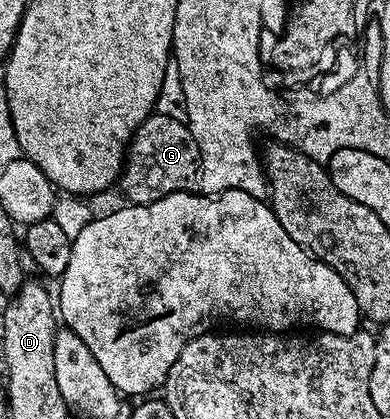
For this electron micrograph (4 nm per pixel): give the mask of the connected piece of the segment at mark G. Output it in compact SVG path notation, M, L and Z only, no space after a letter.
M154 111L133 132L120 168L119 186L125 192L124 200L129 203L138 199L148 203L165 197L168 193L196 190L201 179L201 156L195 143L195 135L191 135L185 121L170 119L169 116Z

